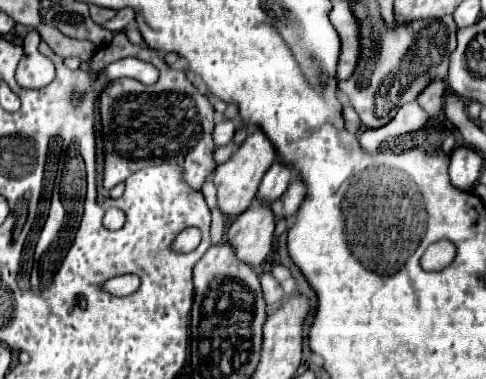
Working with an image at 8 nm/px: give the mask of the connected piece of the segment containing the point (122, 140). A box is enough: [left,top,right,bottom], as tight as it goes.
[90,33,214,189]

